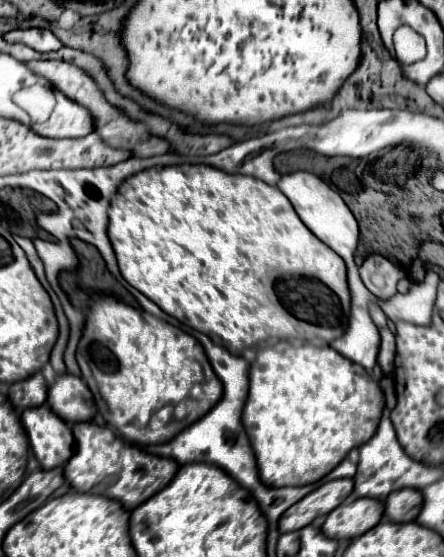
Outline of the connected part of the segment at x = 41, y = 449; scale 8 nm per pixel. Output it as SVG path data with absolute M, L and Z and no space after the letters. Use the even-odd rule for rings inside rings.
M49 406L29 408L21 414L29 444L43 470L63 466L73 456L73 432L65 420L53 416Z

